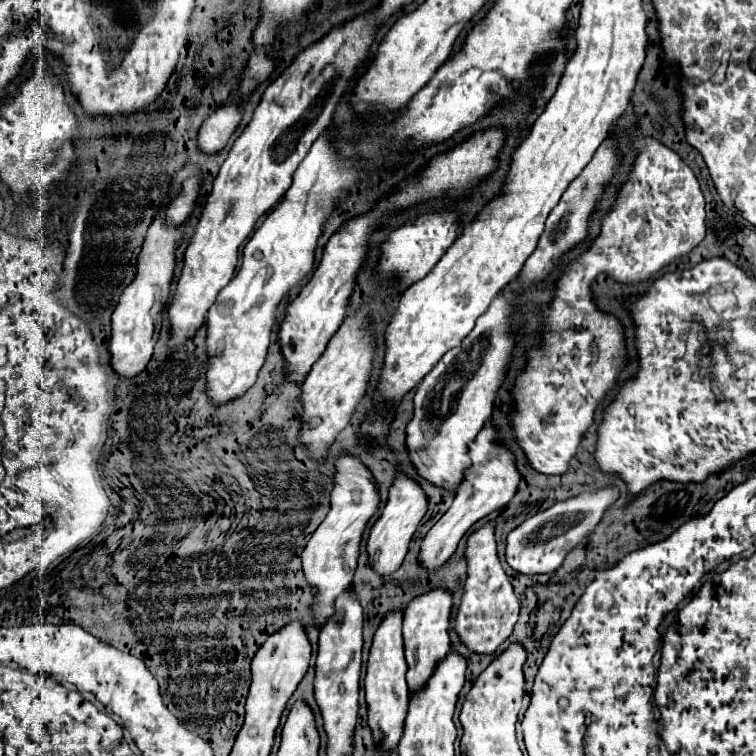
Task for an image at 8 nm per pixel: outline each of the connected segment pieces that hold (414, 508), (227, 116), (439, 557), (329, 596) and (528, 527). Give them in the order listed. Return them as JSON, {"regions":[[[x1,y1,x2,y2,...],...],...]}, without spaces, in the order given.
{"regions":[[[397,469,393,485,389,487,389,501,381,513,381,519,377,519,377,523,371,527,369,541,367,541,369,561,377,573,389,575,399,569,399,565,403,563,403,559,407,555,409,541,411,541,415,529,419,527,423,515,427,513,427,507,429,507,429,499,425,495,425,491,421,489,421,485]],[[221,107,213,115,209,115,199,129,199,143,203,151,217,153,219,149,223,149,229,135,237,129,239,123,241,115,235,107]],[[493,419,485,421,483,429,477,433,475,441,469,443,467,453,469,453,471,463,465,469,465,477,455,491,453,505,429,529,429,533,423,539,423,545,421,545,419,561,421,561,421,565,425,565,429,569,441,567,453,555,461,537,469,531,469,527,473,523,477,523,479,519,483,519,491,513,501,511,513,499,517,485,519,485,519,479,521,479,521,475,515,467,515,455,503,443,497,443,497,427,493,425]],[[341,451,335,457,329,513,301,553,305,577,309,585,317,589,313,611,315,611,315,621,321,627,333,615,333,601,345,591,345,587,353,583,353,573,359,559,359,541,363,539,363,531,369,519,373,517,373,513,377,511,377,507,379,507,379,493,371,471,361,463,359,457,351,455,349,451]],[[615,485,583,491,575,497,559,501,549,509,535,513,533,517,525,519,517,529,513,529,507,537,507,559,509,565,525,575,537,573,553,573,561,567,563,559,571,549,575,549,583,539,587,539,595,527,599,525,603,513,619,499,619,489]]]}

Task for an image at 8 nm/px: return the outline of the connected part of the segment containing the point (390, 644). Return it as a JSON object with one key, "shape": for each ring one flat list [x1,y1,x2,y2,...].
{"shape":[[393,609,383,617,383,621,379,623,379,627,373,635,373,645,369,649,367,675,365,675,369,725,373,729,375,741,379,745,387,747,387,749,397,747,397,743,401,739,401,729,403,729,403,719,405,719,405,709,407,709,407,697,409,697,409,687,407,687,407,681,405,681,407,661,405,661,401,623,403,623,403,611,401,609]]}

